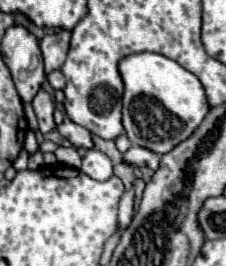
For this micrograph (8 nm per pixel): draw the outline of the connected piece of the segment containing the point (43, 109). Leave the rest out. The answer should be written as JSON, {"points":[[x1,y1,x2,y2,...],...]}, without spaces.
{"points":[[41,87,37,91,37,95,33,97,31,101,33,105,33,111,37,115,37,121,39,121,39,131,41,133,49,133,55,129,55,121,53,121,53,99,51,95,45,91,45,87]]}

